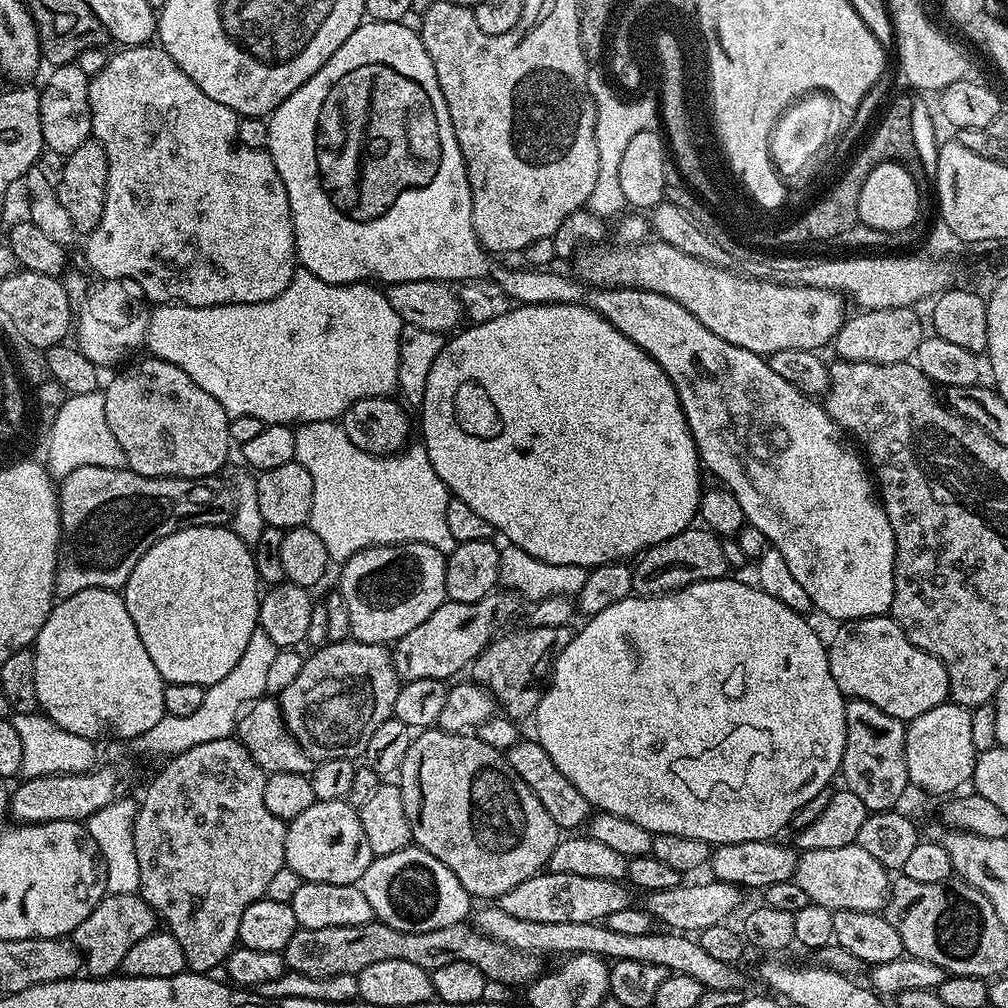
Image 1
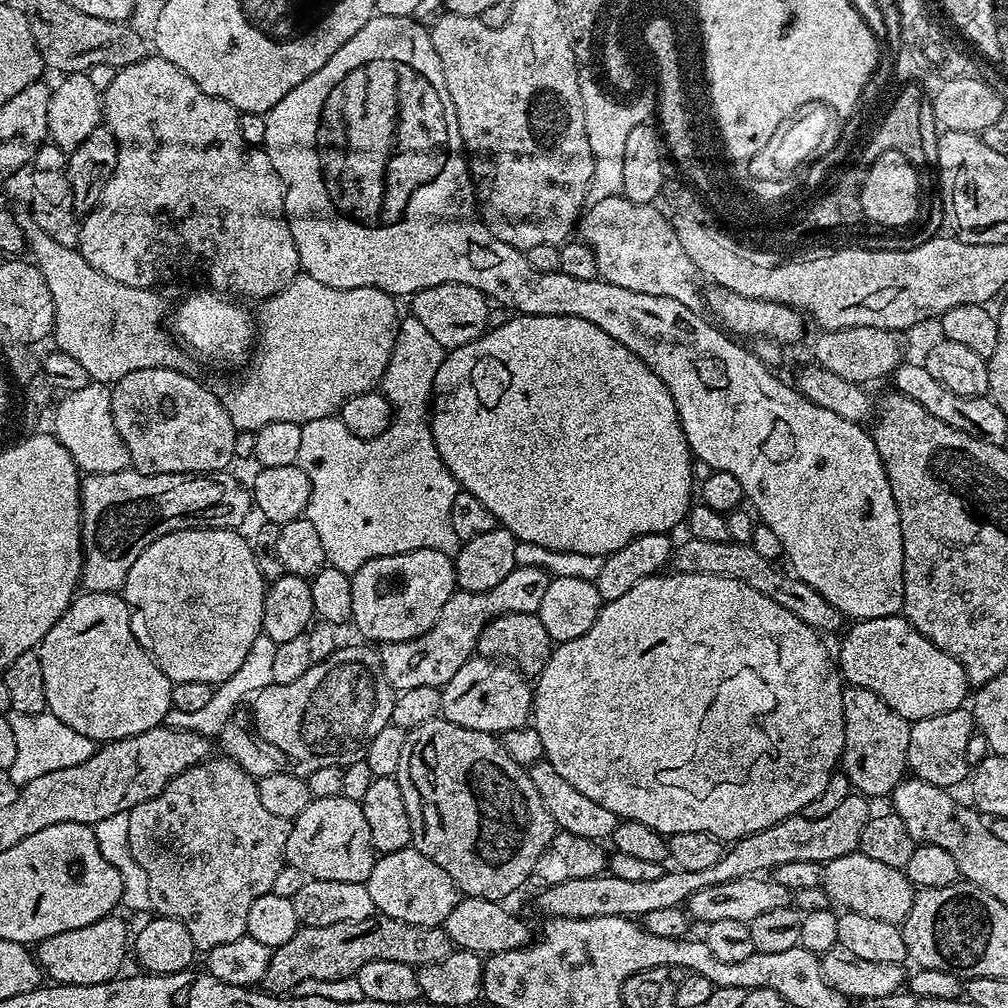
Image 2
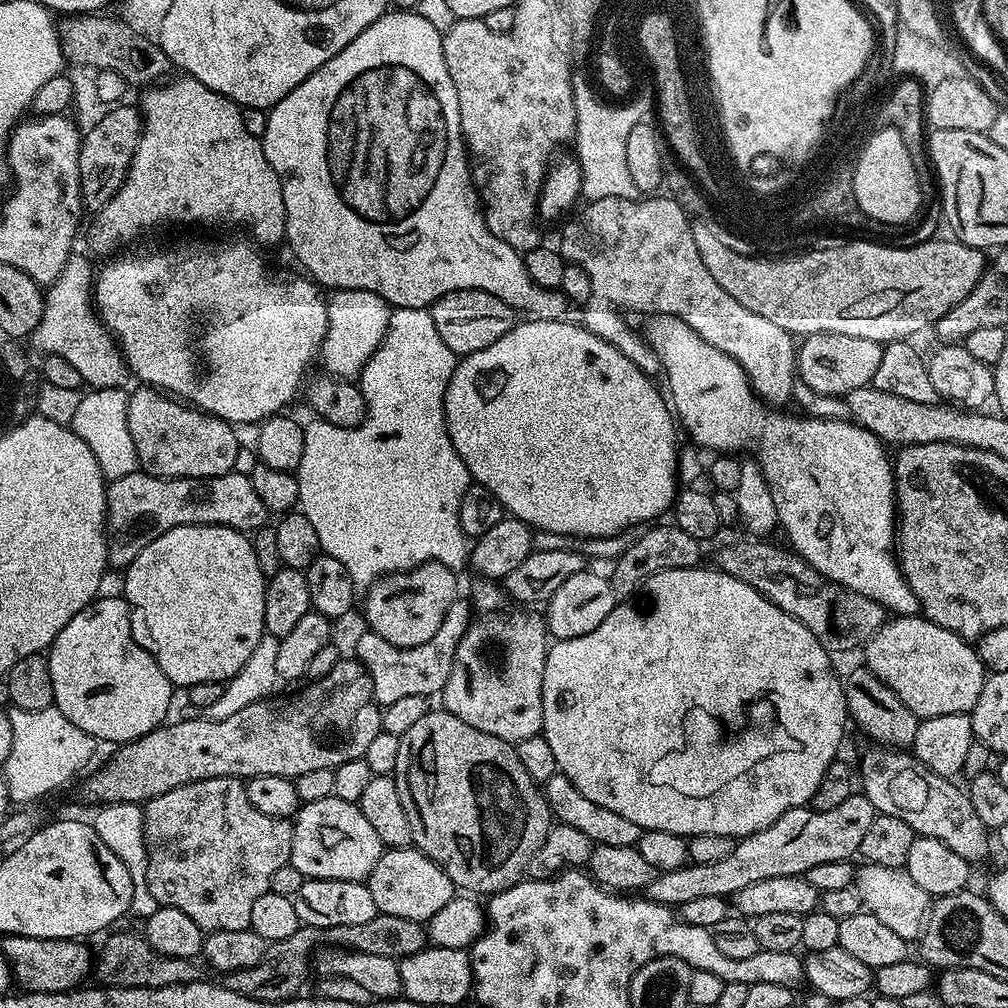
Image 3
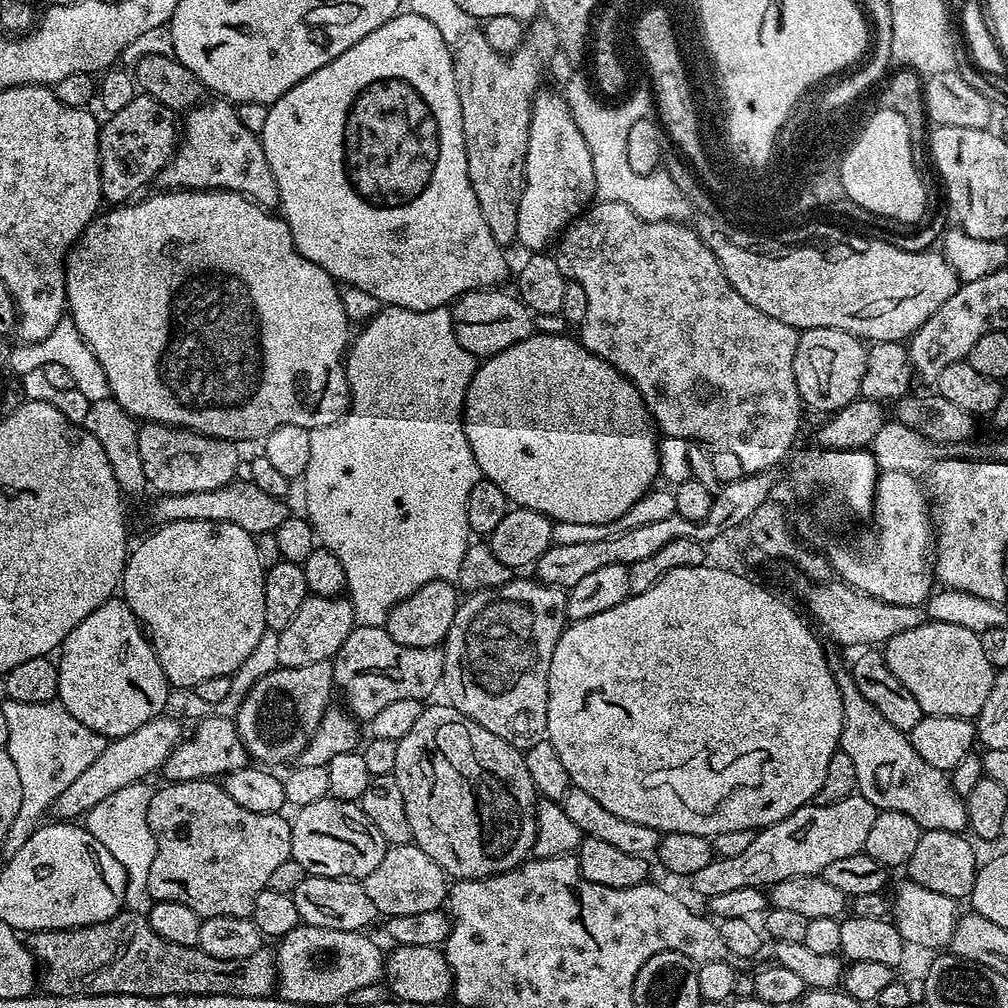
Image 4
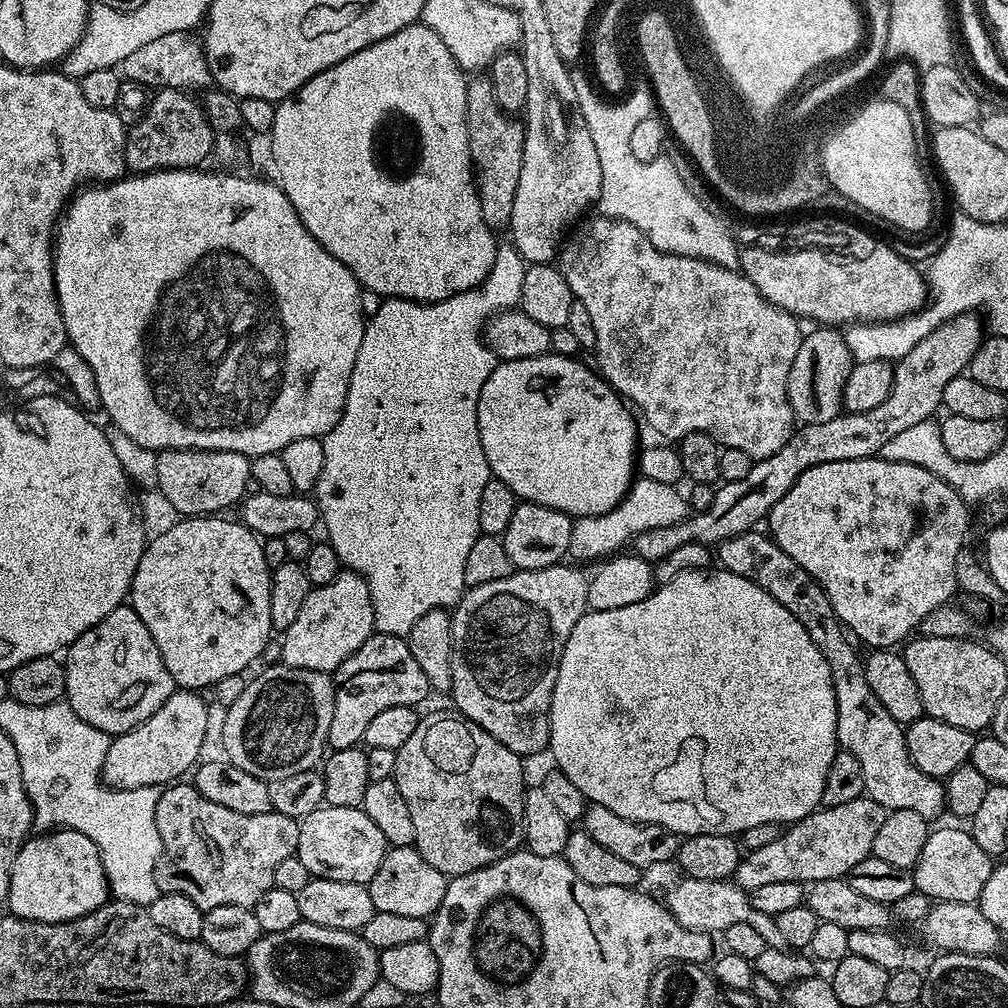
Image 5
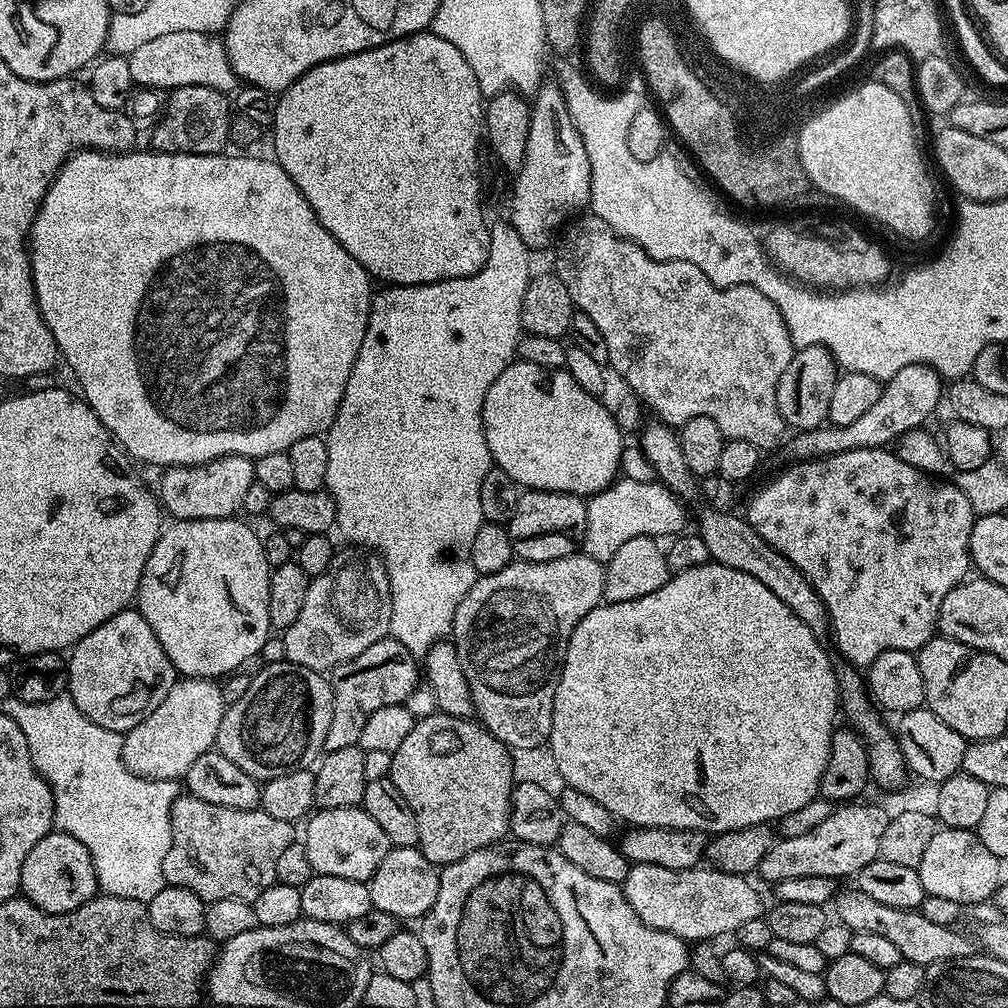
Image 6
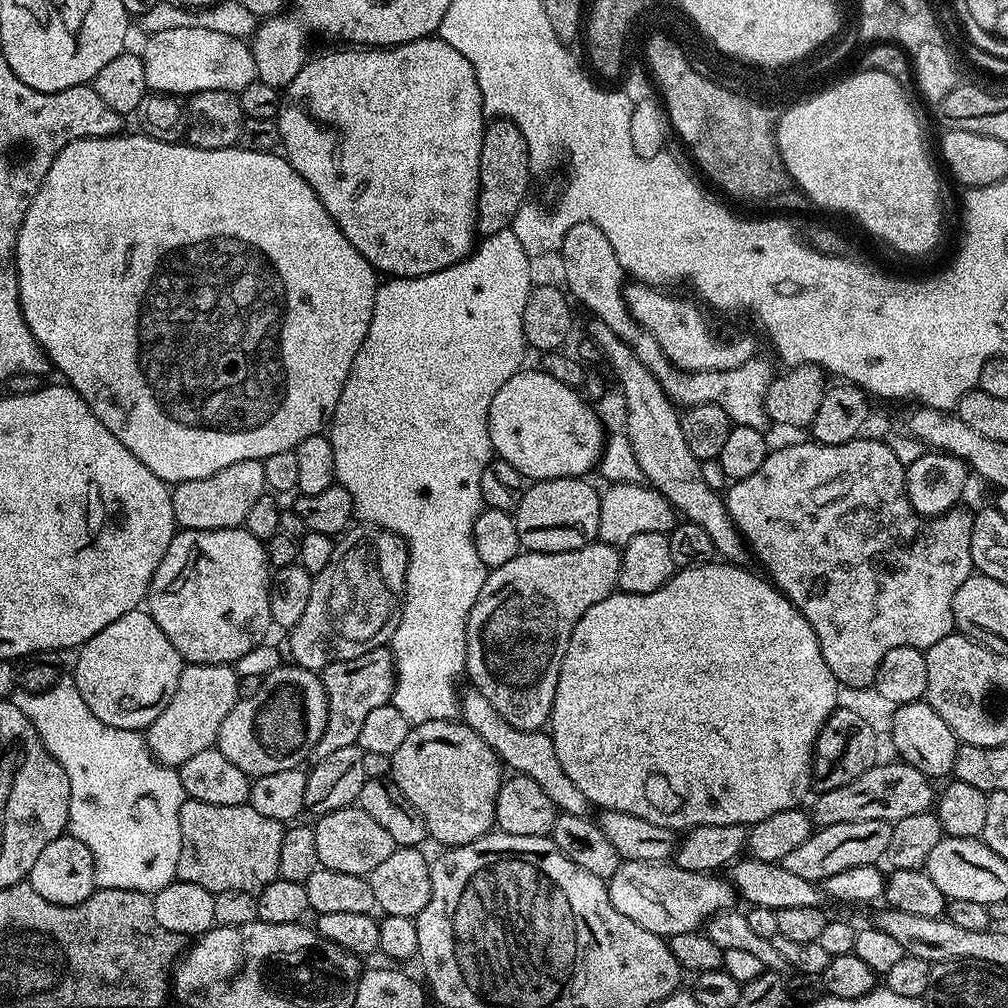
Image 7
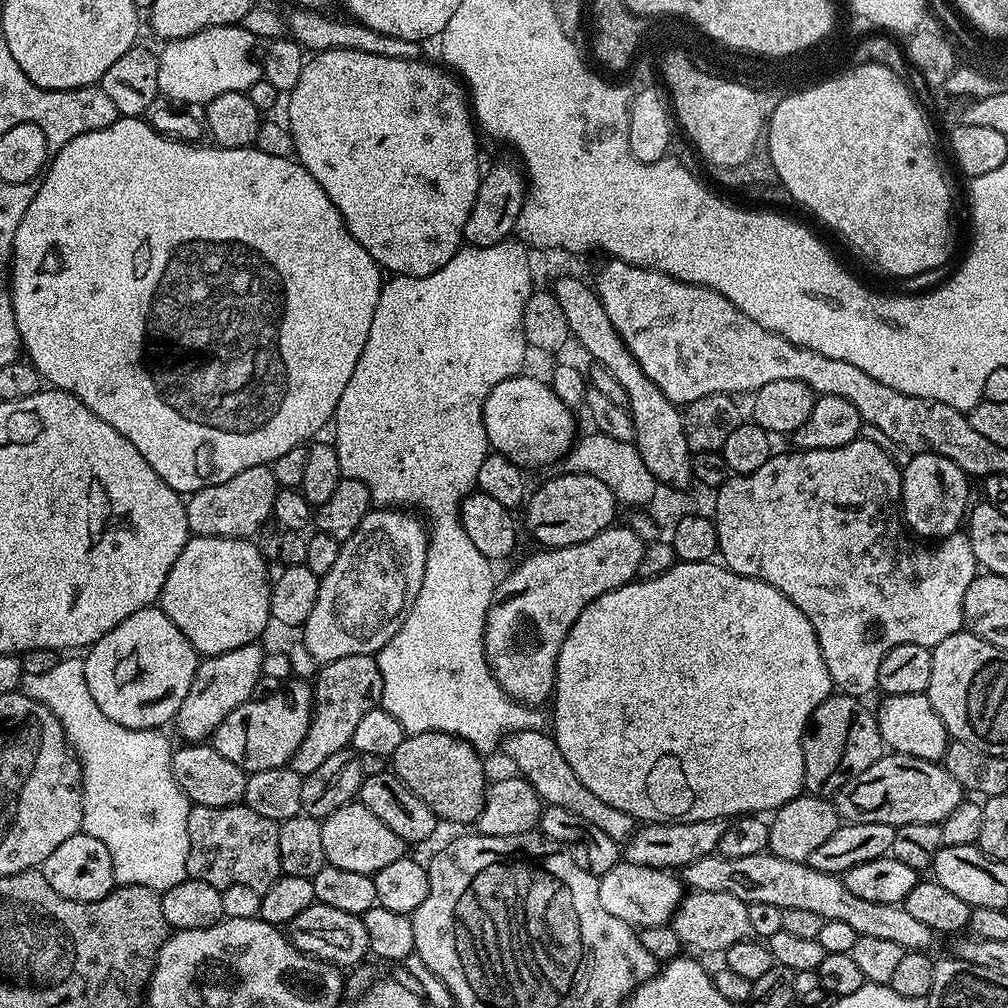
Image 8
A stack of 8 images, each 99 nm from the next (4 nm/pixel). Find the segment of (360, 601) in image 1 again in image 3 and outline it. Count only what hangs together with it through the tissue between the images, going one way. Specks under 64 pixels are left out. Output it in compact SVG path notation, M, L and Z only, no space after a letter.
M435 562L431 564L419 564L415 570L410 572L394 572L390 576L381 576L379 580L372 583L371 588L367 589L365 598L362 600L362 608L364 604L364 620L367 627L382 638L386 638L386 642L390 642L399 648L409 648L410 646L422 646L422 642L426 642L429 638L434 638L434 634L438 631L438 626L442 626L442 618L446 618L446 610L450 610L450 606L458 598L456 592L456 576L457 573L453 569L442 566Z

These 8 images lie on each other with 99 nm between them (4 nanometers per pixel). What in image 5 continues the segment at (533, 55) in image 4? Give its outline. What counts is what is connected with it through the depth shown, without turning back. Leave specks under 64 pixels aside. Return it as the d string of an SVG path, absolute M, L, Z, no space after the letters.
M488 78L468 80L466 114L470 154L476 193L480 195L482 218L493 230L507 229L510 224L510 214L514 214L514 194L518 194L518 174L522 174L523 123L500 109L492 93L491 79Z

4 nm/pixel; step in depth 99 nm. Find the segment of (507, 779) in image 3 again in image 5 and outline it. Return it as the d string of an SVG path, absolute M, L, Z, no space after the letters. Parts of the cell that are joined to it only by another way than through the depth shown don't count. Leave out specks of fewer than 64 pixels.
M455 710L421 715L414 734L396 751L394 779L414 822L414 846L434 870L449 878L470 874L470 870L490 866L524 844L524 764L517 752Z

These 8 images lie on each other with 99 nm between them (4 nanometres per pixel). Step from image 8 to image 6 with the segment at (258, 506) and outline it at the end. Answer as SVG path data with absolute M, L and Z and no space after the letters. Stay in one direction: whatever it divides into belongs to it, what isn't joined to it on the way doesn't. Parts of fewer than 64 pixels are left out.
M219 456L205 464L165 468L162 475L158 499L163 511L167 515L169 512L173 521L235 517L243 509L243 498L249 493L250 484L256 482L254 463L246 456Z

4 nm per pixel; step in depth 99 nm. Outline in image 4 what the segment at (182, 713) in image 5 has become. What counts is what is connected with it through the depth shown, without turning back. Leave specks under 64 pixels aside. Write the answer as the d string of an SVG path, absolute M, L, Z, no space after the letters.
M161 714L156 719L146 722L146 726L138 726L138 730L130 730L130 734L109 739L104 745L102 754L66 786L62 794L52 803L50 812L57 821L72 822L83 817L91 808L98 806L102 798L110 798L110 794L122 791L126 786L147 781L151 772L159 773L163 769L166 758L180 743L182 731L176 720L171 720L168 714Z

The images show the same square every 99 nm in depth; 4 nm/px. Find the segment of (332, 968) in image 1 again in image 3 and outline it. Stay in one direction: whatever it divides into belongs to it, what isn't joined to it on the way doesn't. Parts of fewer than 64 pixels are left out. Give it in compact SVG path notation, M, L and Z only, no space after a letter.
M383 914L370 918L370 922L361 922L358 926L334 926L333 928L301 926L294 934L290 934L290 938L271 941L266 954L262 954L262 962L258 962L258 966L250 966L250 970L234 970L227 973L222 983L224 987L234 990L234 994L242 994L246 998L274 1002L279 1005L280 1001L291 1000L299 993L296 991L303 986L304 979L308 976L308 968L310 972L314 953L324 946L319 944L339 946L362 954L382 954L382 958L399 962L404 956L418 954L418 950L426 946L426 928L419 920L407 920Z

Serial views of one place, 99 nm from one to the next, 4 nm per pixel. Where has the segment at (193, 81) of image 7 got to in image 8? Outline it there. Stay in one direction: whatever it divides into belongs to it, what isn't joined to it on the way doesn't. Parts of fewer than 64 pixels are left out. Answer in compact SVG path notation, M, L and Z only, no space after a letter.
M223 24L202 30L198 34L190 34L186 38L169 40L159 49L158 55L158 86L160 96L172 102L179 102L184 106L196 106L192 104L207 105L208 101L218 98L218 94L230 94L231 92L247 92L254 82L262 78L262 64L256 60L256 44L258 38L250 34L250 30L240 24Z

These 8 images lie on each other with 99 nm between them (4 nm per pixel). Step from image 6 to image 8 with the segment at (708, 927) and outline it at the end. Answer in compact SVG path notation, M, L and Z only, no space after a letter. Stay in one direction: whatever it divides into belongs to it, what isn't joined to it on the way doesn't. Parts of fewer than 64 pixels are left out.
M622 860L599 877L602 906L616 918L635 928L668 924L677 905L683 900L684 886L680 878L667 869L638 866Z

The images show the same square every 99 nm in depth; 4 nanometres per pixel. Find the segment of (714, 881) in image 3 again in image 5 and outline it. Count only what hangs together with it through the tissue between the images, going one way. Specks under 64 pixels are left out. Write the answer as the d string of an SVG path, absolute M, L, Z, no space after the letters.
M866 794L842 806L819 807L806 818L787 825L774 842L747 853L736 868L734 883L751 894L758 886L770 882L798 882L807 885L813 880L844 878L867 856L872 855L874 838L888 812Z

